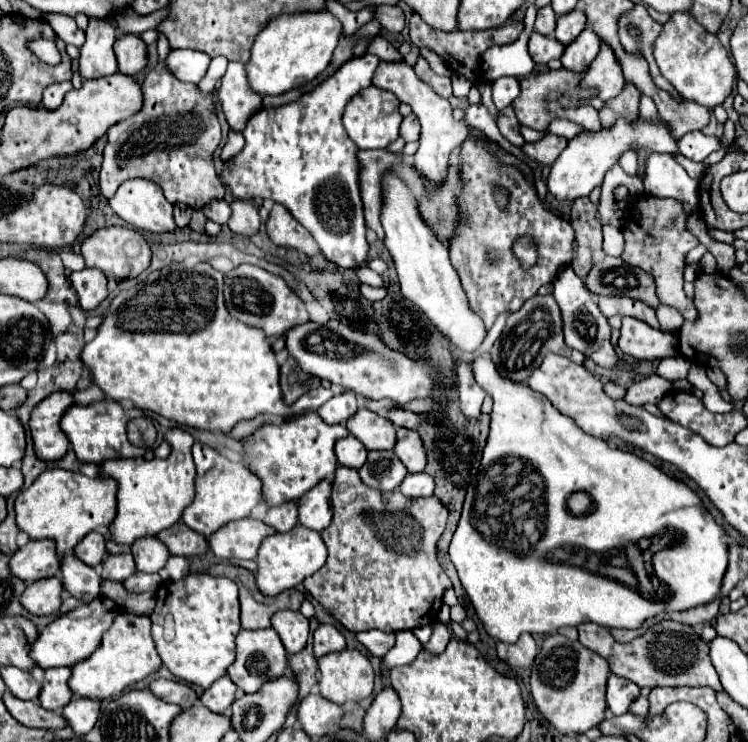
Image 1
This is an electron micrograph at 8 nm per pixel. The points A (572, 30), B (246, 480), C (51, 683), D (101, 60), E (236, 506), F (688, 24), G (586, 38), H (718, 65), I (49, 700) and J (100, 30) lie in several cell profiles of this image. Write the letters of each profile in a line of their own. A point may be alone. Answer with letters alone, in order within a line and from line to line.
A
B E
C I
D J
F H
G

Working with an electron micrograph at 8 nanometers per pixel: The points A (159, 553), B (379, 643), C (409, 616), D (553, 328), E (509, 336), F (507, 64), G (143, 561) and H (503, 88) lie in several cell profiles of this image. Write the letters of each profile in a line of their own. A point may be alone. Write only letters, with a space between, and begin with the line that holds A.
A G
B
C
D E
F
H

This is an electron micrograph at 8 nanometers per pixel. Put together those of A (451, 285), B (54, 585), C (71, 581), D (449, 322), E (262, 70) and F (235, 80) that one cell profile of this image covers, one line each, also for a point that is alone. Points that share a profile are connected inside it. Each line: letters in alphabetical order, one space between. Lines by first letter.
A D
B
C
E
F

